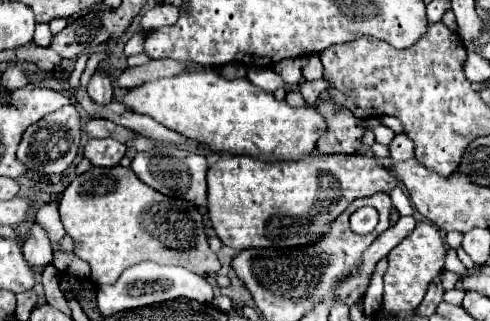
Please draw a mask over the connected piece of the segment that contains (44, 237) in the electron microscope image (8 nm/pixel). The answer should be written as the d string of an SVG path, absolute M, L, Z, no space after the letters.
M34 222L34 226L30 228L28 238L22 246L22 252L24 252L26 262L32 268L42 268L42 266L50 264L50 260L52 260L50 238L48 238L48 232L38 222Z

